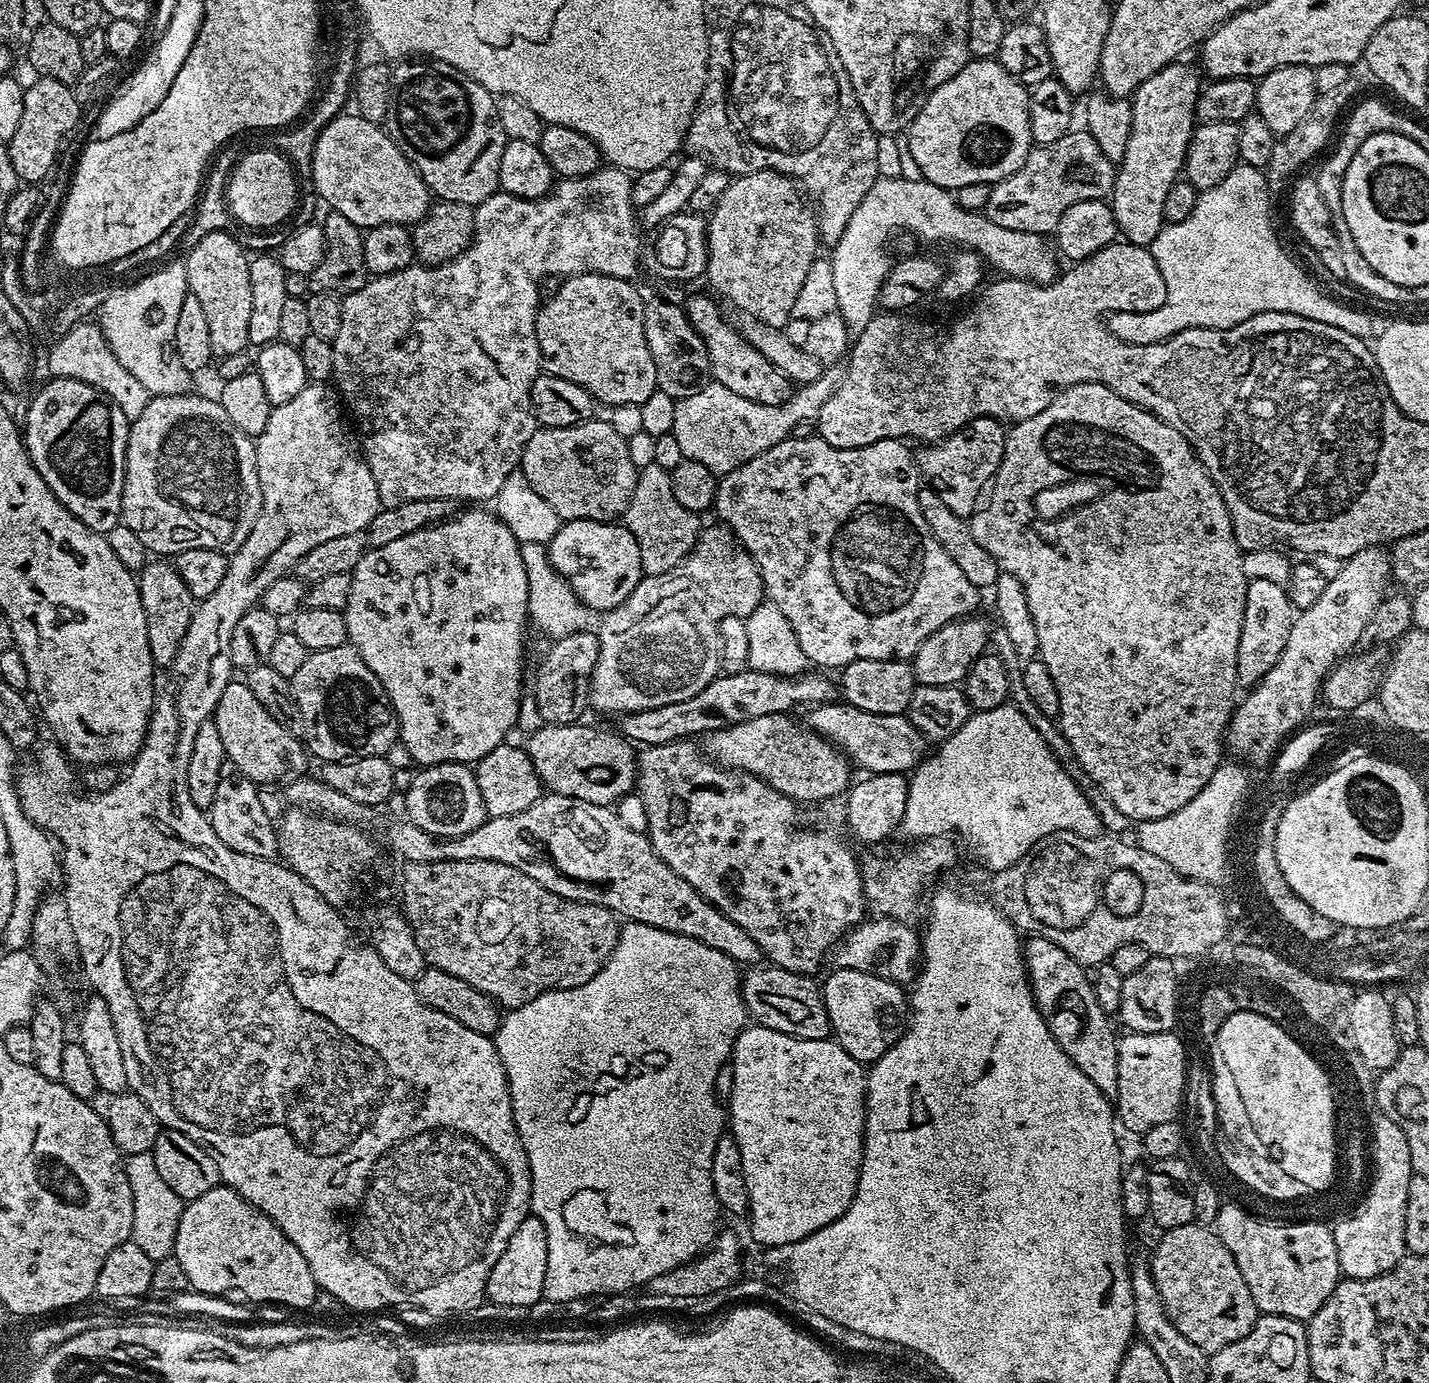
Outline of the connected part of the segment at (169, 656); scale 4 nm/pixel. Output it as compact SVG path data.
M151 561L139 571L137 584L140 601L147 620L147 638L150 640L151 658L158 668L171 667L177 656L178 646L185 637L196 601L182 582L175 567L168 562Z

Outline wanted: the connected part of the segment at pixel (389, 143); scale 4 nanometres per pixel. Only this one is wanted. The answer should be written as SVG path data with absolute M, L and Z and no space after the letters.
M341 114L322 129L313 150L310 173L320 196L329 205L331 211L345 215L350 222L361 230L367 230L383 224L402 224L415 226L424 217L430 207L430 193L426 182L420 177L413 166L398 150L398 146L388 136L381 125L371 124L362 119L359 114Z

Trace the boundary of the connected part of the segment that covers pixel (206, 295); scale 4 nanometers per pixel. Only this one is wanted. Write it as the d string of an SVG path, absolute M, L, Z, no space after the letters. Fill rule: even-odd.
M219 231L206 234L204 238L197 245L187 249L188 257L184 260L184 280L187 291L194 298L198 298L199 304L202 306L202 311L206 313L206 326L210 330L210 346L212 347L213 357L220 358L220 356L236 356L243 348L249 347L248 335L250 334L250 270L248 269L248 262L250 259L249 253L244 253L244 248L231 236L231 231Z

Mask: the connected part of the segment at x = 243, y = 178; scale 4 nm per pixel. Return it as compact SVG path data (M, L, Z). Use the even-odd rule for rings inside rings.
M276 150L270 152L256 152L253 156L248 156L235 161L235 168L226 183L226 201L231 219L237 224L245 224L248 228L272 228L275 224L280 224L296 208L296 176L293 165L289 159Z

